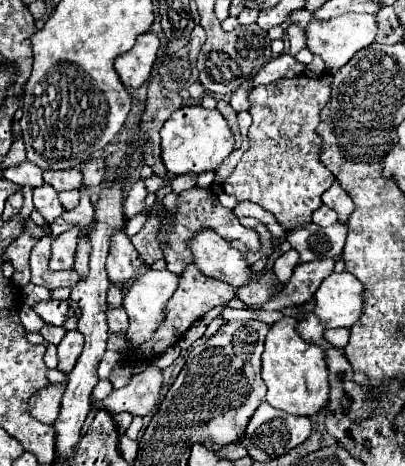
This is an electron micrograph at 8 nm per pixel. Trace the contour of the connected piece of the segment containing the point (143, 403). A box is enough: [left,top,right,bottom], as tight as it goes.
[91,365,162,417]

